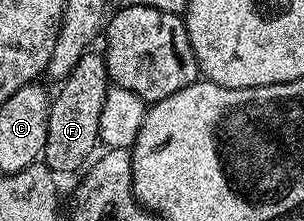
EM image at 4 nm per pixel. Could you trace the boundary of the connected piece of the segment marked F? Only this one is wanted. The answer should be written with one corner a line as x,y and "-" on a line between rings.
91,51
85,53
80,63
72,67
65,81
57,86
58,93
56,89
50,103
44,154
44,163
54,174
74,172
77,174
95,156
94,148
100,145
98,128
101,109
104,107
107,90
111,85
112,82
106,70
105,56
101,52

